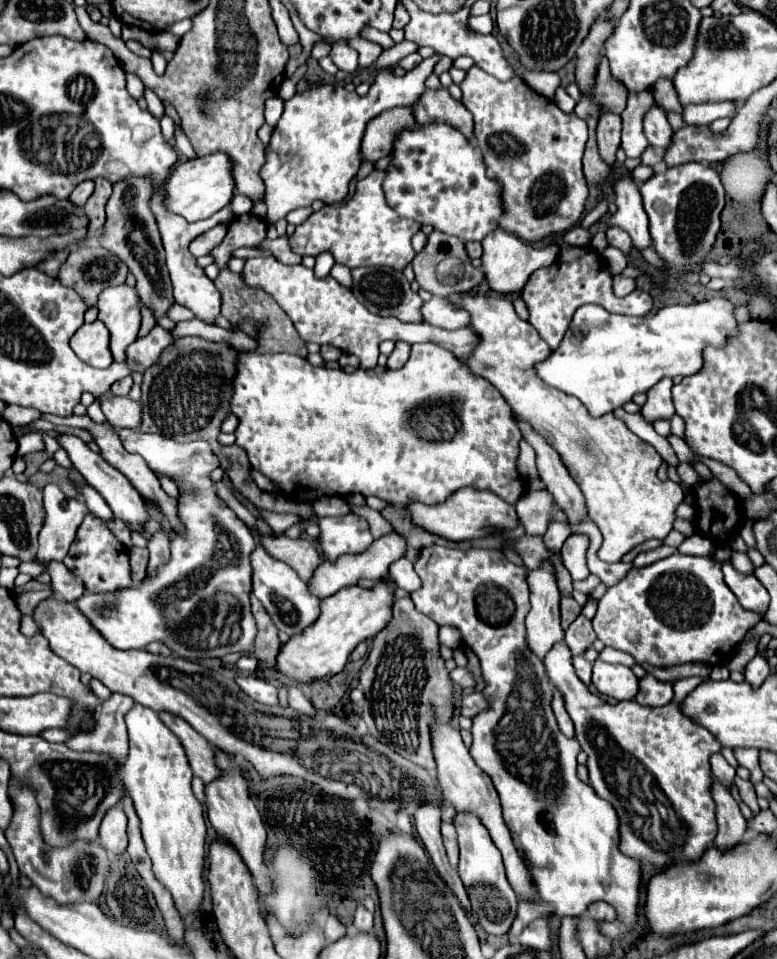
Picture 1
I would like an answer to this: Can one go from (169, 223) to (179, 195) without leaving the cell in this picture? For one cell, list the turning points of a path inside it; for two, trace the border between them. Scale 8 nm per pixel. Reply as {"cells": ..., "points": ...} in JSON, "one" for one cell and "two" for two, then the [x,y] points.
{"cells":"two","points":[[160,191],[163,196],[163,206],[169,212],[181,215],[190,223],[209,219],[217,212],[220,212],[220,209],[229,206]]}

